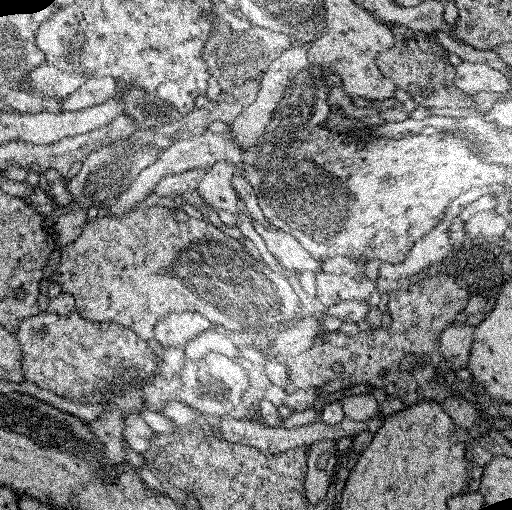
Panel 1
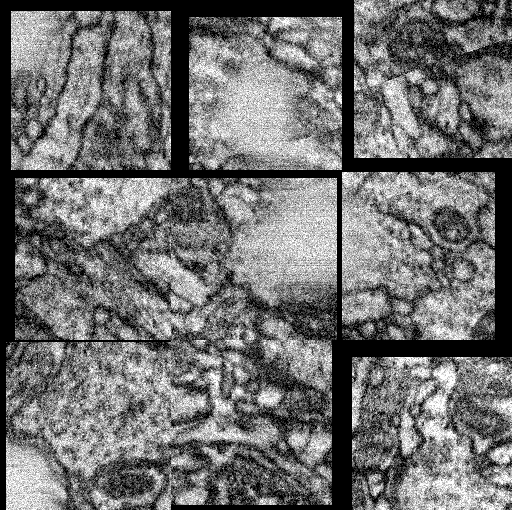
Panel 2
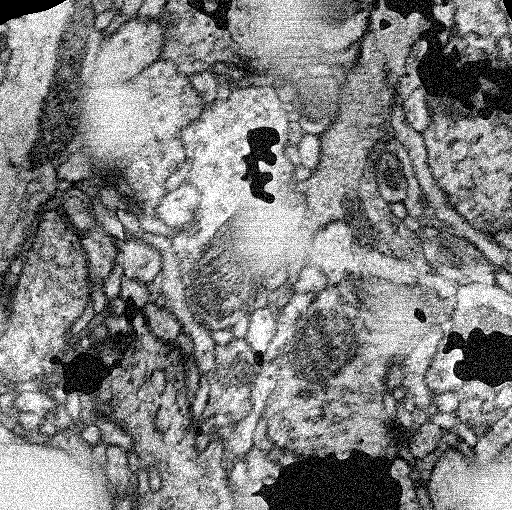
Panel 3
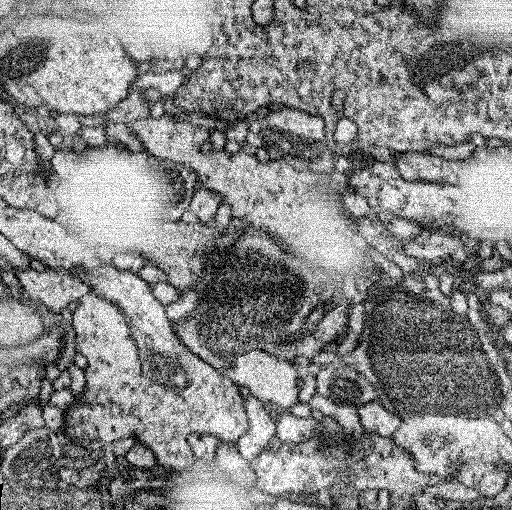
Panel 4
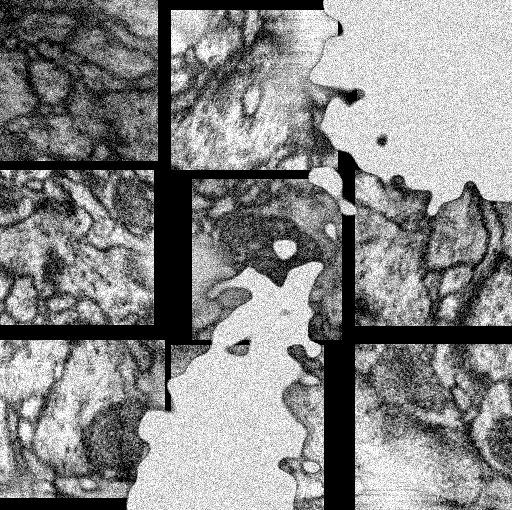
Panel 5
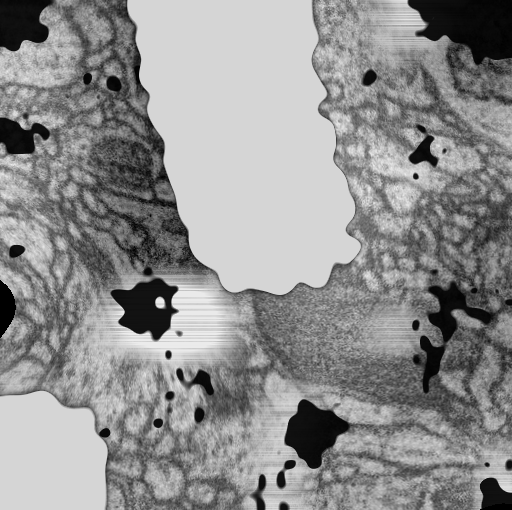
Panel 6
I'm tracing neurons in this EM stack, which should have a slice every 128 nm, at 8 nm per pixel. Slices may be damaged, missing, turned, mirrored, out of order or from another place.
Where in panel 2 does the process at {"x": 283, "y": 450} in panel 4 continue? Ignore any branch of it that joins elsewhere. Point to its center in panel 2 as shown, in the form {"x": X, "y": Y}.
{"x": 441, "y": 498}

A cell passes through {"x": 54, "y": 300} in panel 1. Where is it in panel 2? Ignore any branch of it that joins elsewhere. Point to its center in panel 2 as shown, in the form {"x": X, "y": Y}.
{"x": 419, "y": 238}

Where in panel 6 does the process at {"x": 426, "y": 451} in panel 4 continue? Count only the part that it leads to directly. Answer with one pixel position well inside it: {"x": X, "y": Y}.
{"x": 355, "y": 412}

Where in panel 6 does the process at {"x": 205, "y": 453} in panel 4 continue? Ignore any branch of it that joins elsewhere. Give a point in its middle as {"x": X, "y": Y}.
{"x": 137, "y": 423}

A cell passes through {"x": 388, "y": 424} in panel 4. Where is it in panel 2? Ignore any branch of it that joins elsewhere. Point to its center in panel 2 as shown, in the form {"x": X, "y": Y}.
{"x": 225, "y": 425}

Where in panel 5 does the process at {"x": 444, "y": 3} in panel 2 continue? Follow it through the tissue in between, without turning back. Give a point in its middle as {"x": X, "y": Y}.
{"x": 371, "y": 188}

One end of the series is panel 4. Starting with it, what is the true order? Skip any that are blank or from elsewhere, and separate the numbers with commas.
4, 6, 5, 3, 1, 2

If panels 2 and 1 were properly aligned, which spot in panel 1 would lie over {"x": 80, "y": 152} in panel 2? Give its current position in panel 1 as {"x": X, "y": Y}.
{"x": 77, "y": 415}

